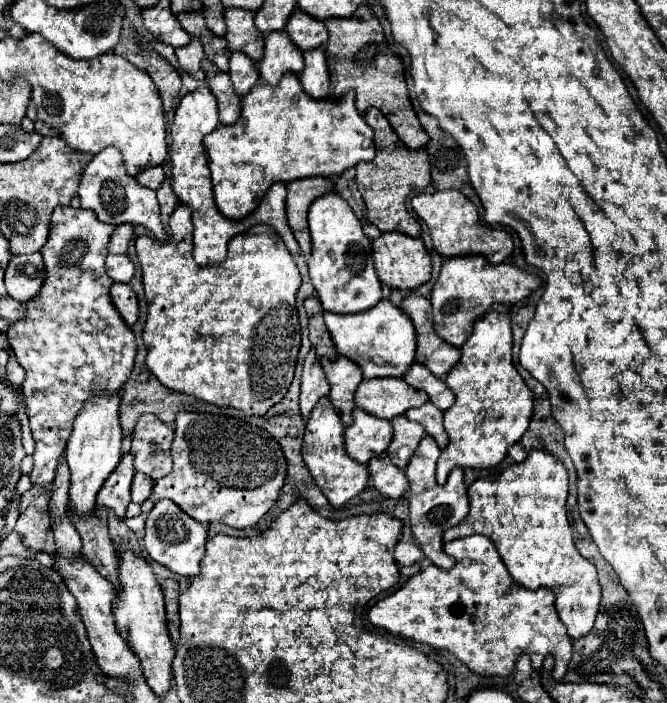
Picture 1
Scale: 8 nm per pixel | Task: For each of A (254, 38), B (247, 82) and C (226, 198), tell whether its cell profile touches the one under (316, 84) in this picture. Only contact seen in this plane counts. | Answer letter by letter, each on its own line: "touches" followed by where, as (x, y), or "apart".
A: apart
B: apart
C: touches (308, 94)

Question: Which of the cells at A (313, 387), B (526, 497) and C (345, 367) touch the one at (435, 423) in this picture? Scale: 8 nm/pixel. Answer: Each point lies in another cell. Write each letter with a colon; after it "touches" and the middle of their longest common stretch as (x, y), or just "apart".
A: apart
B: apart
C: apart

